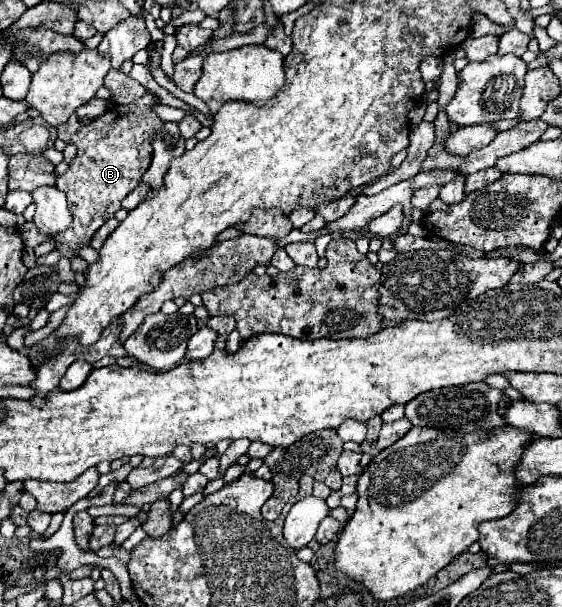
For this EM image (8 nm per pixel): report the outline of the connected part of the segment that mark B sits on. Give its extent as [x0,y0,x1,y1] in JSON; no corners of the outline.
[20,93,164,261]

